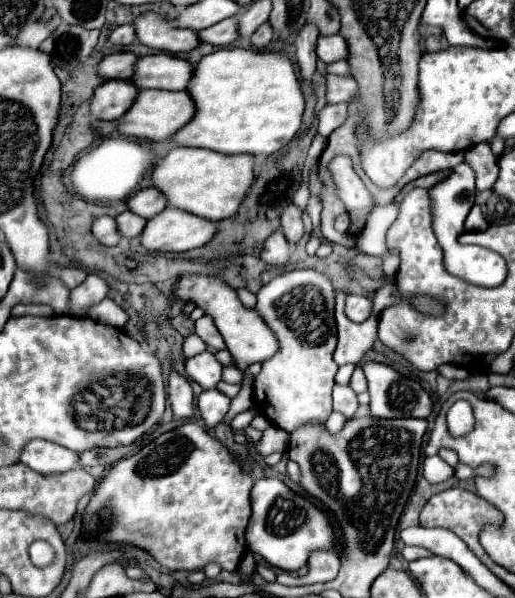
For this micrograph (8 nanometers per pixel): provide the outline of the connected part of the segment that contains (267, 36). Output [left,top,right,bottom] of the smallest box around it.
[252,23,274,51]

